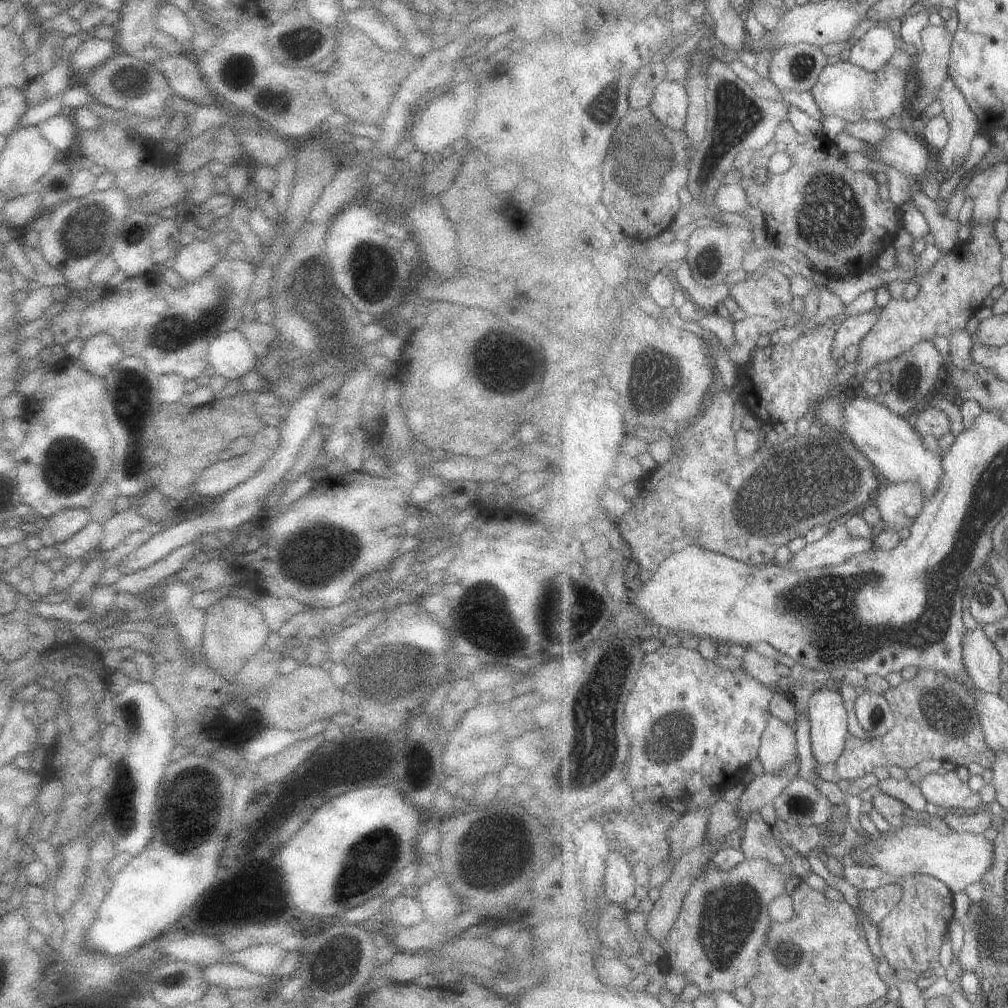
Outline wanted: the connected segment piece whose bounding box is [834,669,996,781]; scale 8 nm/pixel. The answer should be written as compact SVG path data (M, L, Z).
M933 669L918 670L914 677L899 683L896 687L891 687L884 695L895 713L895 726L885 736L870 737L867 740L849 734L843 756L834 764L839 780L851 781L862 777L871 773L871 770L875 770L877 766L885 768L898 766L908 771L919 765L920 762L929 759L943 762L948 760L955 767L966 767L971 762L976 762L984 768L991 769L995 764L996 754L985 738L980 712L976 707L976 694L961 679L950 677L947 673Z

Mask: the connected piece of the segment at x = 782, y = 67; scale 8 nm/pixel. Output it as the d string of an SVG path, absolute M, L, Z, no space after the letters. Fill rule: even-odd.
M785 45L772 52L768 78L782 91L813 92L827 56L819 45Z

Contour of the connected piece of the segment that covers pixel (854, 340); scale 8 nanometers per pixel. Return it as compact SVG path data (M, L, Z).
M873 311L848 316L836 334L833 345L833 356L842 362L845 351L851 345L859 345L867 333L875 326L879 319Z

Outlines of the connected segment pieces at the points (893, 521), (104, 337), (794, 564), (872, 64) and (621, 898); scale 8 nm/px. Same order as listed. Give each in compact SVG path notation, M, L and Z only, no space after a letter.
M905 481L892 483L881 491L876 499L876 508L881 514L884 528L901 532L910 527L924 508L924 494L919 483Z
M97 333L83 341L79 359L90 375L104 380L119 366L123 357L122 350L108 334Z
M845 524L838 525L821 540L806 543L800 551L794 553L787 566L794 571L835 566L873 546L874 540L855 538Z
M875 24L850 47L848 58L853 64L873 72L889 63L896 50L893 30Z
M613 854L613 860L607 864L607 900L609 904L623 906L635 894L638 883L631 872L632 864L621 858L621 854Z

